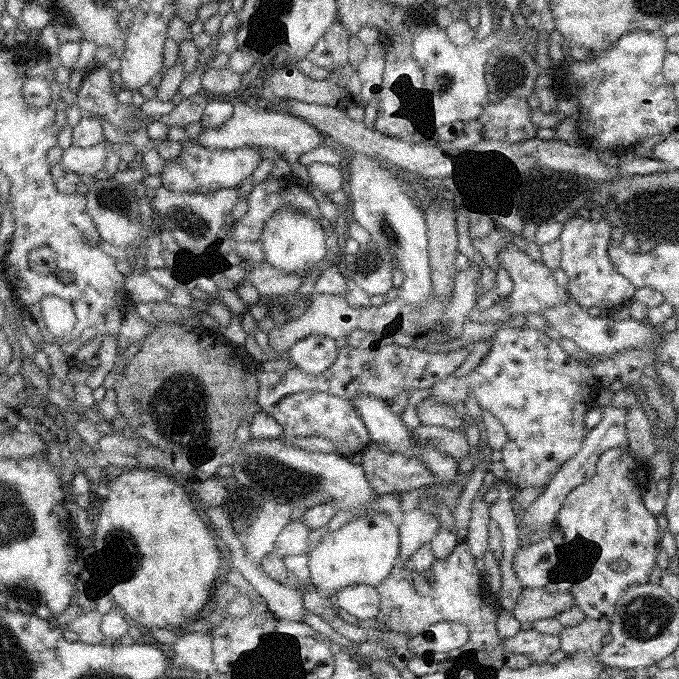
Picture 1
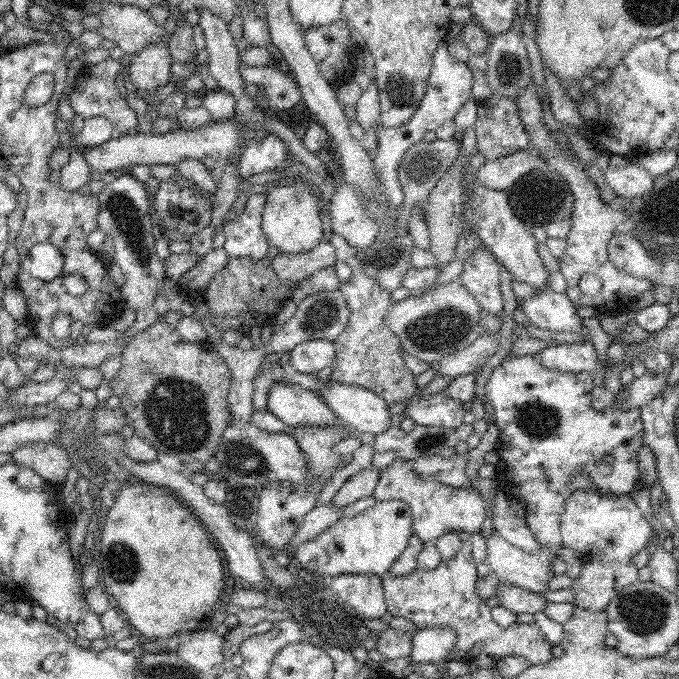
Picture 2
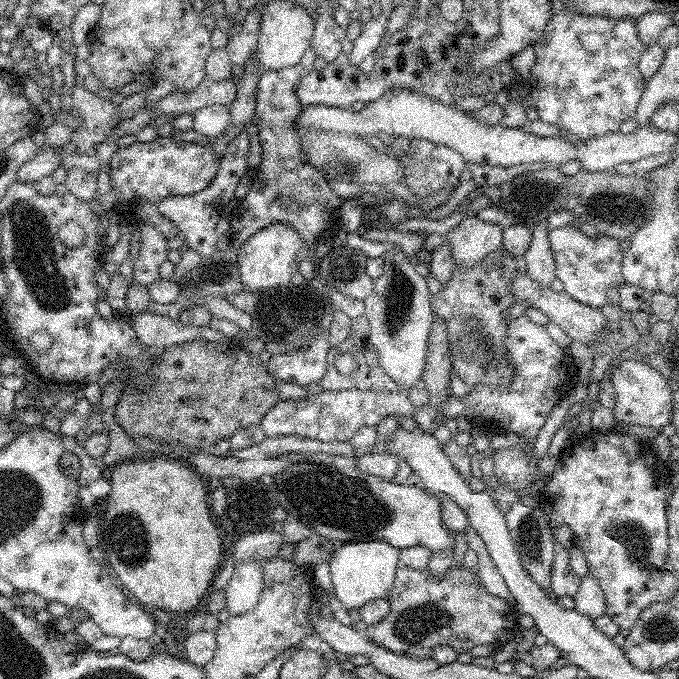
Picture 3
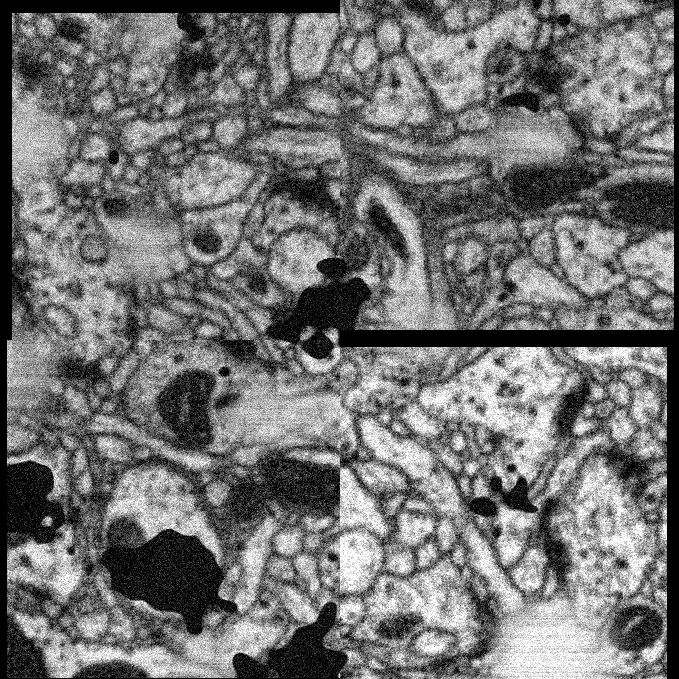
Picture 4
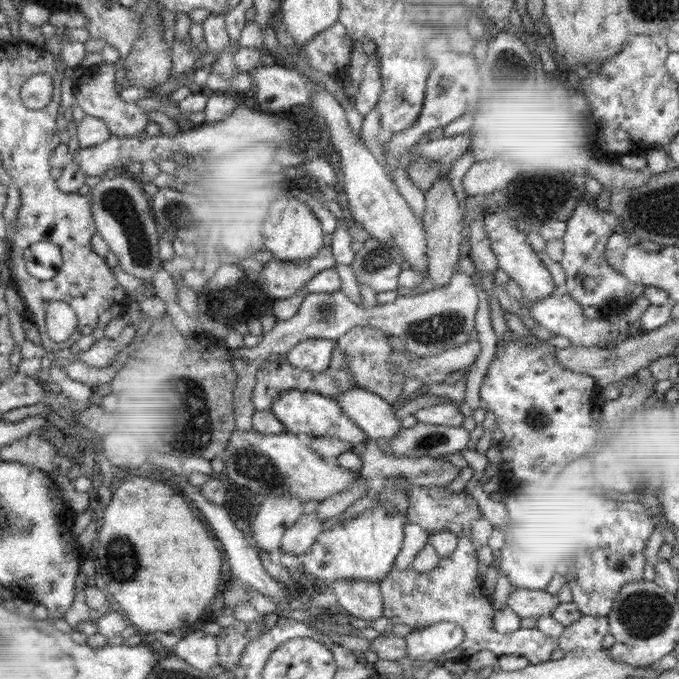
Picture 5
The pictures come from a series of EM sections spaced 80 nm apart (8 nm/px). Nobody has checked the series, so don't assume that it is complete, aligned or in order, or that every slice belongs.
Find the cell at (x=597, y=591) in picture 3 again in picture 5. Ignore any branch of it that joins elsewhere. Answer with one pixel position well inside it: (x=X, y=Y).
(x=525, y=603)

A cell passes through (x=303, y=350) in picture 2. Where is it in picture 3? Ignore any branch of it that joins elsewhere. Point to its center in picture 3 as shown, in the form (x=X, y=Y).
(x=302, y=368)

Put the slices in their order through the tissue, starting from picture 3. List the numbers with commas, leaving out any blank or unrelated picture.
3, 4, 1, 5, 2

